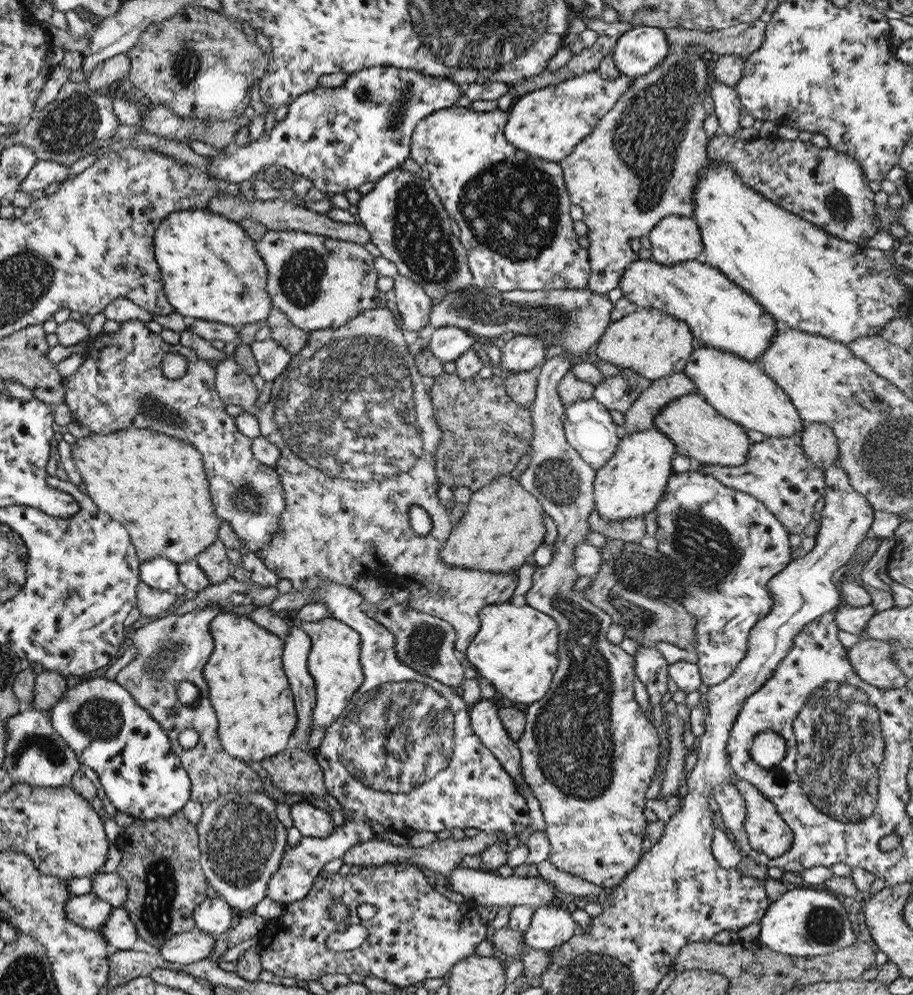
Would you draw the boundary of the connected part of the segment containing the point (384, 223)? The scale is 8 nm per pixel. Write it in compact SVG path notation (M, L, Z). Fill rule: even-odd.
M399 166L399 168L393 168L391 172L387 172L387 174L380 176L374 182L373 188L368 193L366 193L365 196L360 198L356 206L357 222L366 229L366 232L369 234L370 237L370 242L375 245L375 248L377 248L377 250L379 250L382 258L389 260L389 262L393 262L393 265L396 269L396 275L403 276L405 279L408 279L411 282L415 282L415 284L419 284L419 286L423 288L423 292L427 294L431 301L443 300L443 296L447 296L447 294L451 294L451 292L456 294L458 291L467 290L467 288L473 287L472 275L468 268L467 253L465 253L465 248L463 248L463 246L460 244L457 236L454 237L451 233L449 222L447 220L448 215L445 213L445 210L441 205L441 201L438 200L436 192L435 190L433 190L433 186L430 184L429 180L421 176L421 172L411 174L410 172L403 170L401 166Z

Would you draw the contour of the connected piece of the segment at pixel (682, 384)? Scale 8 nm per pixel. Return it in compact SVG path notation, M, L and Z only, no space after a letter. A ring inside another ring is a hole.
M669 373L661 378L652 380L648 386L642 390L631 406L625 412L623 425L619 428L619 435L650 429L653 425L655 414L665 406L665 404L683 396L693 394L695 384L683 373Z

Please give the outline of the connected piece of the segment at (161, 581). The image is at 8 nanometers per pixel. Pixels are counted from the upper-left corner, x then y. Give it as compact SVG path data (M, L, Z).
M156 556L140 562L138 578L141 583L159 591L173 591L178 582L177 565L166 558Z

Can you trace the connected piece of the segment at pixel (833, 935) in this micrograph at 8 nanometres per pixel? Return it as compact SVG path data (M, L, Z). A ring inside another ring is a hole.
M789 887L777 900L771 901L759 922L759 940L773 952L792 957L828 955L855 942L849 926L852 917L835 895L820 888Z

